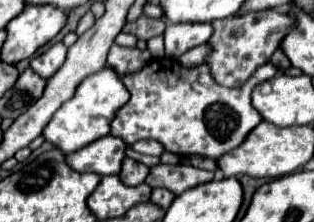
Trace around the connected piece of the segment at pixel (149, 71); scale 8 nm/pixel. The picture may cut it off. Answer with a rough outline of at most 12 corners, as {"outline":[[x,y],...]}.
{"outline":[[152,59],[122,77],[132,97],[110,133],[220,159],[262,121],[244,87],[206,65]]}

